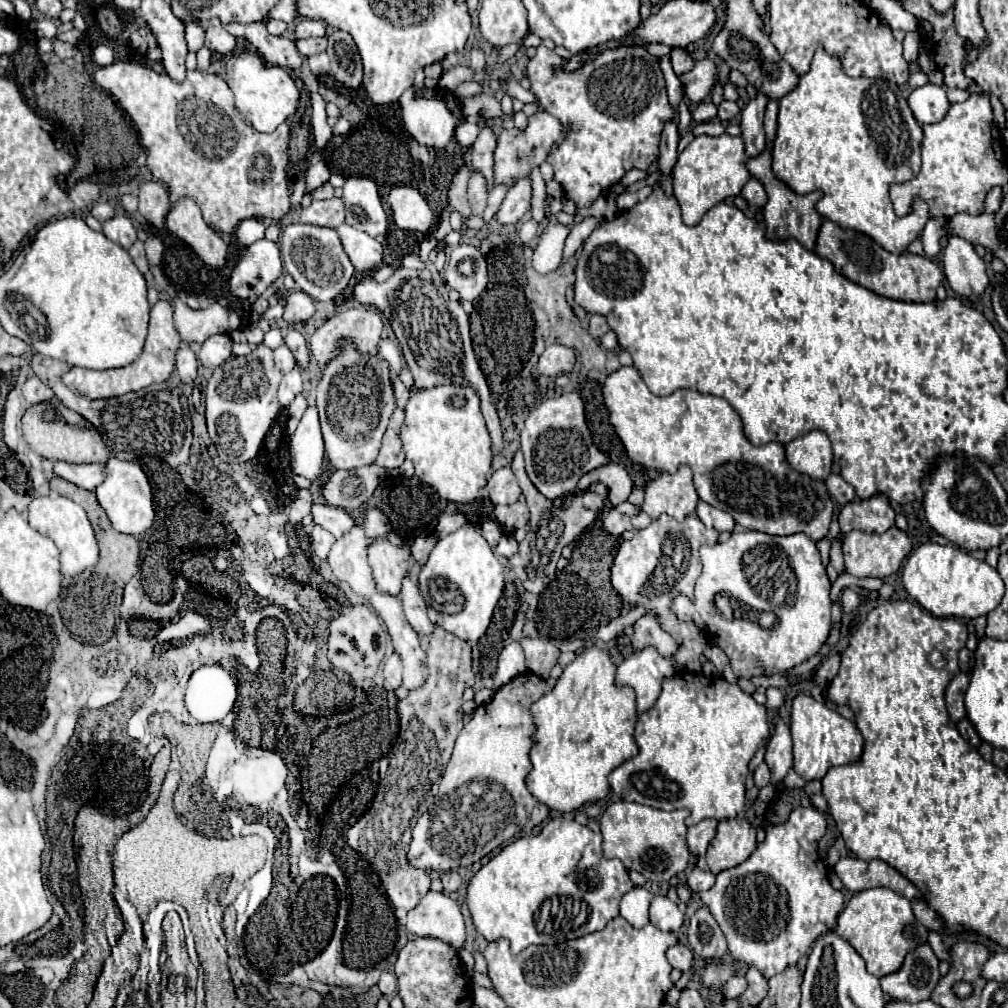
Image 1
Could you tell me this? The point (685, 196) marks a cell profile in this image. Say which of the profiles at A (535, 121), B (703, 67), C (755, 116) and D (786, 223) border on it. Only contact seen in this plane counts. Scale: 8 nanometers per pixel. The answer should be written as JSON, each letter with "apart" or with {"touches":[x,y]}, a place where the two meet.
{"A":"apart","B":"apart","C":{"touches":[744,146]},"D":{"touches":[747,168]}}

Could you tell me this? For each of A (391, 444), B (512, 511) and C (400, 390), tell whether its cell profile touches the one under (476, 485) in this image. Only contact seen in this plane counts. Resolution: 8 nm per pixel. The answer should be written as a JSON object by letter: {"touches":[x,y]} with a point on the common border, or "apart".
{"A":{"touches":[399,434]},"B":"apart","C":{"touches":[407,401]}}

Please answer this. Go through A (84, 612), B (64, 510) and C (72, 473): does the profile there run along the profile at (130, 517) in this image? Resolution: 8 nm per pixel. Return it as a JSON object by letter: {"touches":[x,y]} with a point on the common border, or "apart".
{"A":{"touches":[109,518]},"B":"apart","C":{"touches":[104,478]}}

